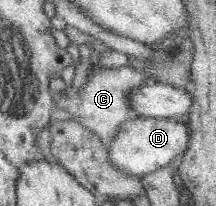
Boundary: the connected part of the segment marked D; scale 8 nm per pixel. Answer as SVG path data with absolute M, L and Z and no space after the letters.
M139 116L121 125L116 138L108 143L110 162L128 176L142 178L161 167L172 163L178 157L183 158L189 150L189 133L186 120L170 118L145 118Z

